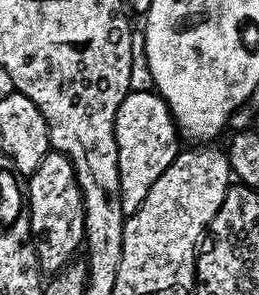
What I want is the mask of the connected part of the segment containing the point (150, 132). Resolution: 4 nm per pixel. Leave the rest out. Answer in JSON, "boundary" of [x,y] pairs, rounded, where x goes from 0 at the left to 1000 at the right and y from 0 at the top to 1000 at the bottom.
{"boundary":[[[502,305],[459,356],[459,383],[444,397],[444,478],[459,505],[459,627],[486,732],[517,729],[537,708],[537,695],[552,695],[552,668],[568,668],[568,654],[583,654],[583,627],[598,627],[598,614],[614,614],[614,600],[629,600],[629,573],[645,573],[645,559],[660,559],[660,546],[676,546],[691,508],[683,417],[668,403],[668,386],[653,380],[653,359],[602,305],[571,305]]]}

